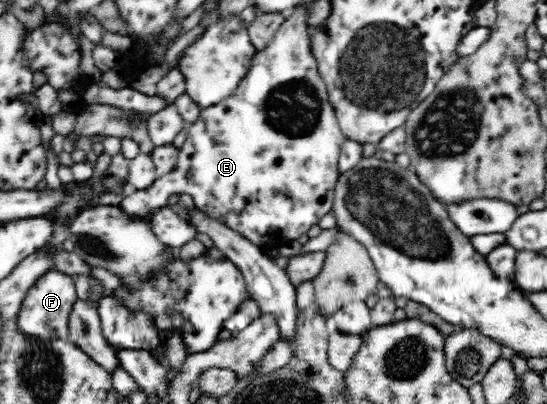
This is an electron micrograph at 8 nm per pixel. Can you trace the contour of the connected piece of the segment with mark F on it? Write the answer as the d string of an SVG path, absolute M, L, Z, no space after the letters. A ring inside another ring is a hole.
M56 269L40 276L38 281L29 289L20 308L18 325L20 331L38 340L62 341L68 340L70 333L70 314L74 303L78 300L75 276L62 273Z

